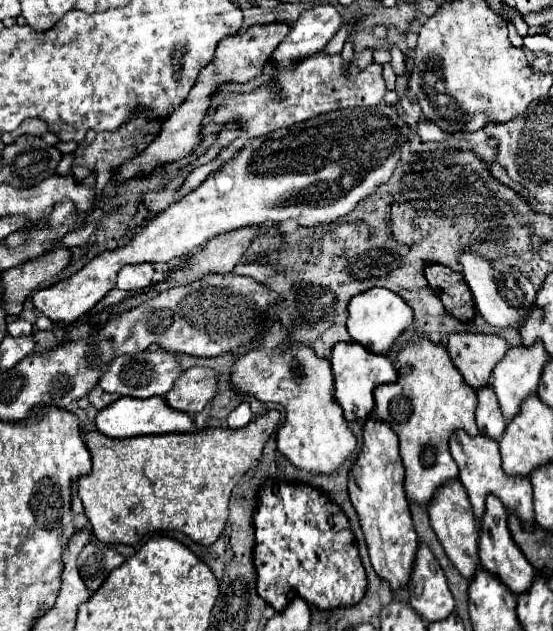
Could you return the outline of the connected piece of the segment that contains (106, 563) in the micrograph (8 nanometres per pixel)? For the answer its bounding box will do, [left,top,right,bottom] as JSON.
[78,543,124,591]

